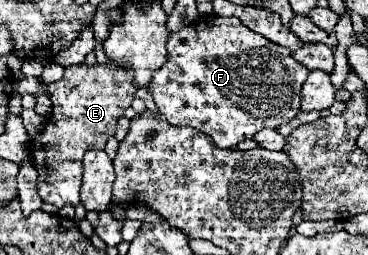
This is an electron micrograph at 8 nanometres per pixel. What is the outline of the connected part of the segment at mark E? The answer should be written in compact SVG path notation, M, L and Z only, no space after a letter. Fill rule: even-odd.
M107 61L75 67L67 67L65 75L49 85L43 85L47 91L53 111L47 115L43 131L39 137L29 141L31 163L37 169L37 191L45 203L55 207L79 205L79 187L81 187L81 159L89 149L105 149L109 137L115 135L117 121L123 117L123 111L131 105L135 97L135 83L131 69L125 69L121 63Z

